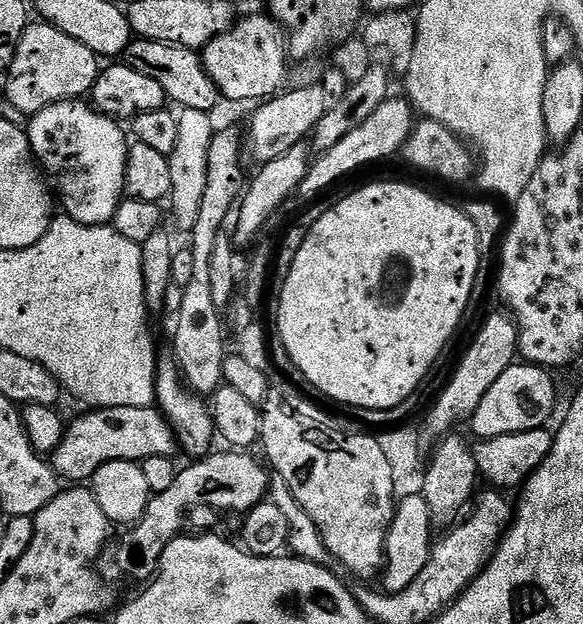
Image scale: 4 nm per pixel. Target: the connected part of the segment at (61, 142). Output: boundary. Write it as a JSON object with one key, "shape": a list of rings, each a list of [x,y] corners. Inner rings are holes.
{"shape":[[[77,98],[54,102],[54,106],[46,106],[27,123],[32,154],[54,185],[59,207],[64,207],[63,215],[86,226],[111,225],[118,206],[126,199],[124,183],[130,140],[120,129],[121,121]]]}

